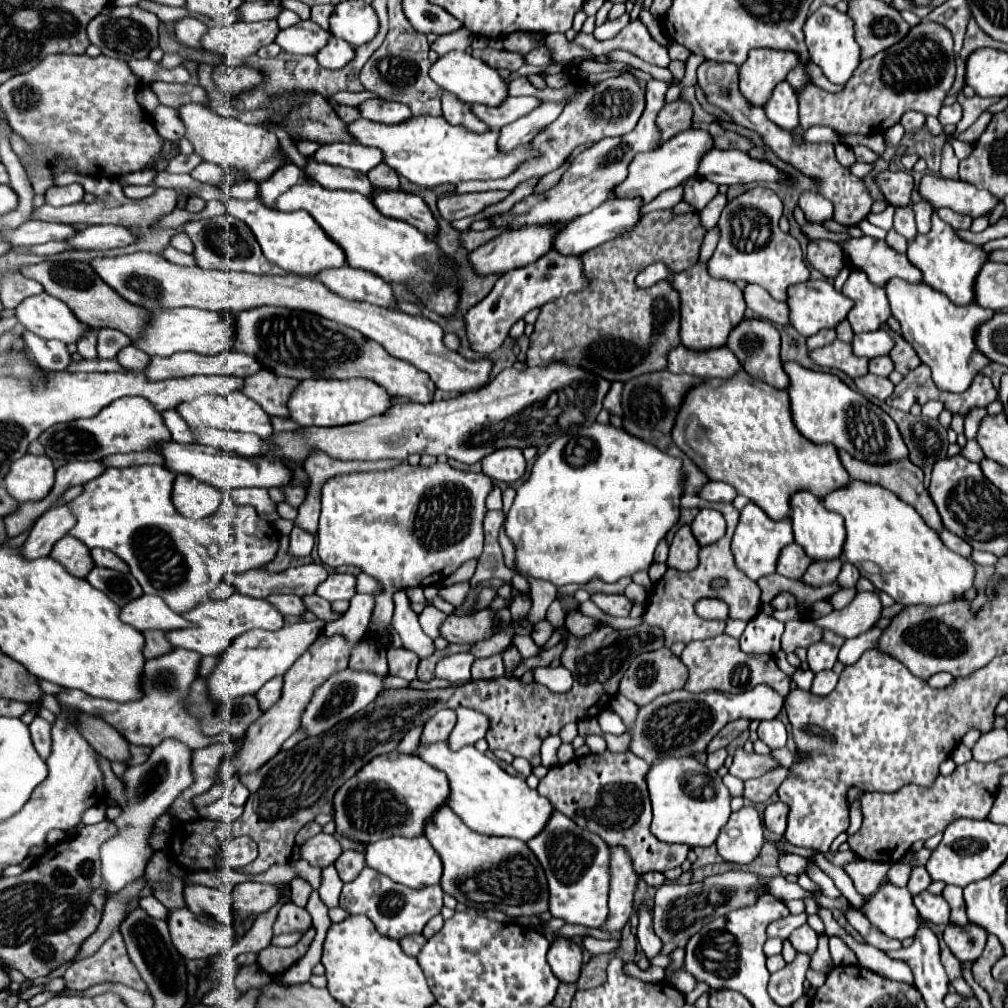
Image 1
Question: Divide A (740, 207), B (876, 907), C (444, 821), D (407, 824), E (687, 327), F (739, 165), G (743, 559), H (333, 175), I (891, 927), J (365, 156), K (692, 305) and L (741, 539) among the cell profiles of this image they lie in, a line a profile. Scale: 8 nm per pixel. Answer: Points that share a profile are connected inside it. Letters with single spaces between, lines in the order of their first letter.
A
B I
C
D
E K
F
G L
H
J

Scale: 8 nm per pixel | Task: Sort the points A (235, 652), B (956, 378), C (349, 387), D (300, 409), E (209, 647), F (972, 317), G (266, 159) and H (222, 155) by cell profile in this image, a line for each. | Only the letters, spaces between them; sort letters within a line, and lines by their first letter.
A
B F
C D
E
G H

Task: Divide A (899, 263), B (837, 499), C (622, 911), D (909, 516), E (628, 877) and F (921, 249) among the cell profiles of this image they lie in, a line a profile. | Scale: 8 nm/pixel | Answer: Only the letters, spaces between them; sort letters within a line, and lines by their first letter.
A
B D
C E
F

